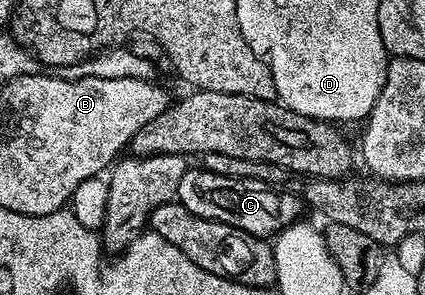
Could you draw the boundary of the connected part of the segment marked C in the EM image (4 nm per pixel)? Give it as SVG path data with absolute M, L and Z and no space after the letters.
M191 166L181 178L177 200L185 206L185 210L197 214L197 218L225 222L254 236L275 238L298 221L303 216L302 212L305 212L304 201L294 191L279 191L283 190L260 180L225 178L225 174L213 174L208 168Z

